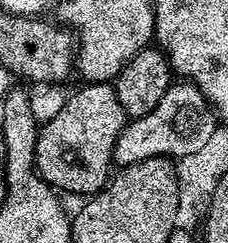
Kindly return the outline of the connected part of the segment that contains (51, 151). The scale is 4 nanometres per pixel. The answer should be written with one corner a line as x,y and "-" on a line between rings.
88,82
80,87
84,88
78,89
77,92
74,93
73,96
70,97
69,100
66,101
48,121
45,122
45,124
43,121
43,123
39,125
36,134
36,170
48,185
56,189
57,193
65,194
64,192
73,192
74,195
80,196
79,198
87,198
99,192
110,179
110,171
108,172
108,168
111,169
113,167
112,151
118,142
118,134
122,129
124,129
126,117
122,110
122,102
118,102
118,94
111,83
105,82
103,84
93,84

